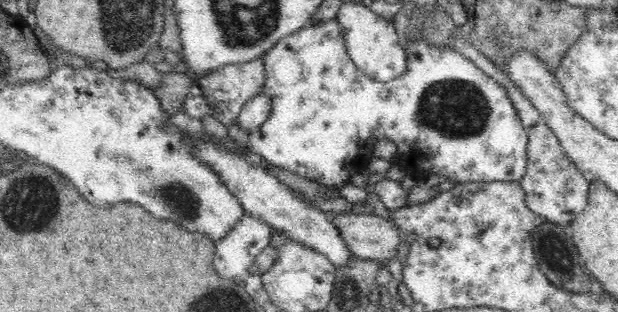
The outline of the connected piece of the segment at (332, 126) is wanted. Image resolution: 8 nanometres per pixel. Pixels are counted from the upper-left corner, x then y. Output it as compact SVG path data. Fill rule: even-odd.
M336 18L318 24L310 23L300 31L283 37L273 45L264 55L264 69L266 81L260 89L260 94L266 94L272 100L272 113L258 129L251 131L249 135L249 143L252 153L259 155L261 159L267 161L274 167L297 173L300 177L324 184L331 188L338 188L340 185L348 181L348 177L357 170L360 164L367 163L372 158L372 153L376 143L382 141L390 141L396 144L397 154L393 157L393 161L398 164L407 174L414 175L418 178L428 177L430 175L440 175L446 177L449 181L458 181L461 183L468 182L492 182L492 181L512 181L519 182L524 177L528 167L527 147L528 132L512 104L512 100L508 98L508 92L496 82L496 79L484 73L472 60L466 59L461 53L452 49L438 46L438 44L428 44L424 38L408 38L406 41L405 51L407 61L406 69L400 77L383 84L382 82L372 84L361 74L356 64L350 59L350 54L346 50L344 44L344 34L340 28L340 22Z

